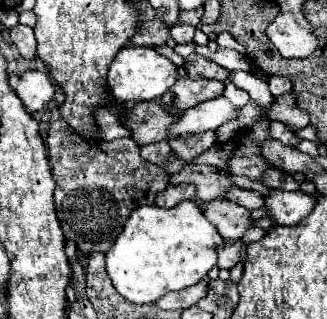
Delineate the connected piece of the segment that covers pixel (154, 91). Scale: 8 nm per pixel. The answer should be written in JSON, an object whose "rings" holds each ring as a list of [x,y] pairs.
{"rings":[[[125,46],[123,50],[117,52],[107,72],[109,94],[111,98],[123,104],[161,98],[167,92],[167,88],[175,84],[175,80],[177,80],[177,66],[149,46]]]}

